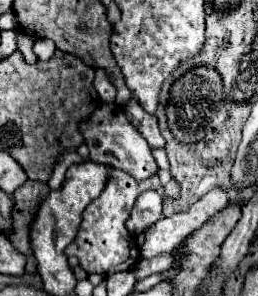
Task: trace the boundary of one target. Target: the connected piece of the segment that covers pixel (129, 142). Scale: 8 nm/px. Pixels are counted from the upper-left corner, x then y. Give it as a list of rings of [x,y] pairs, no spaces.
[[[102,105],[96,109],[88,121],[82,123],[82,135],[86,137],[86,145],[90,149],[90,159],[102,165],[112,165],[130,173],[136,181],[144,181],[158,173],[158,165],[152,157],[152,149],[148,147],[146,139],[130,125],[126,113],[118,105]]]

